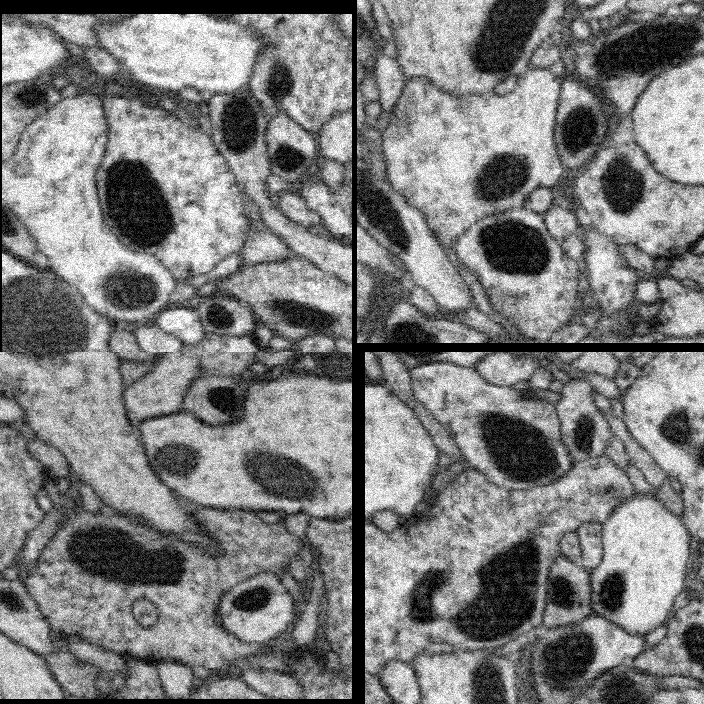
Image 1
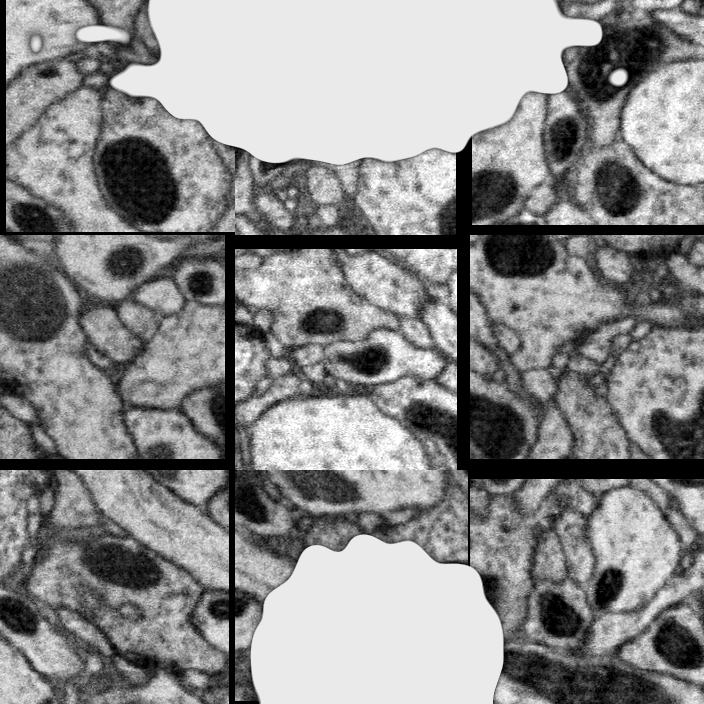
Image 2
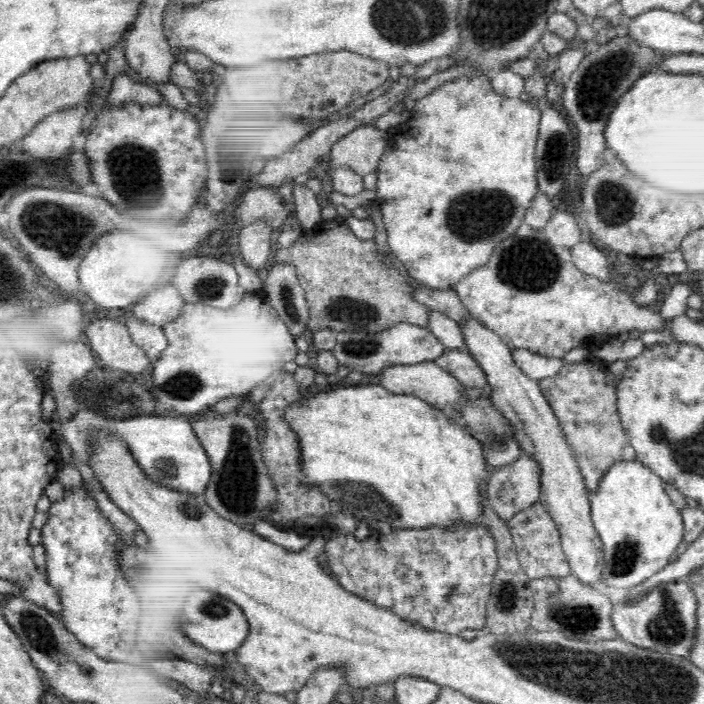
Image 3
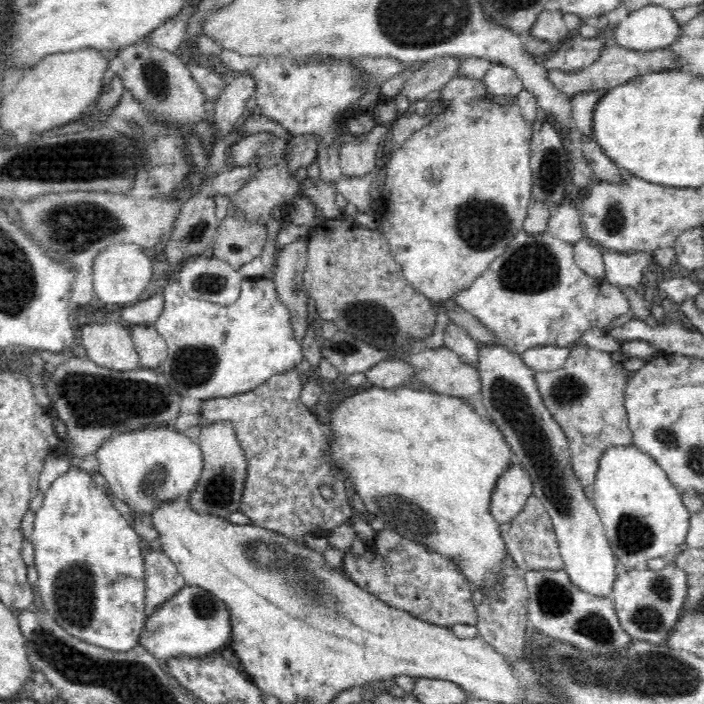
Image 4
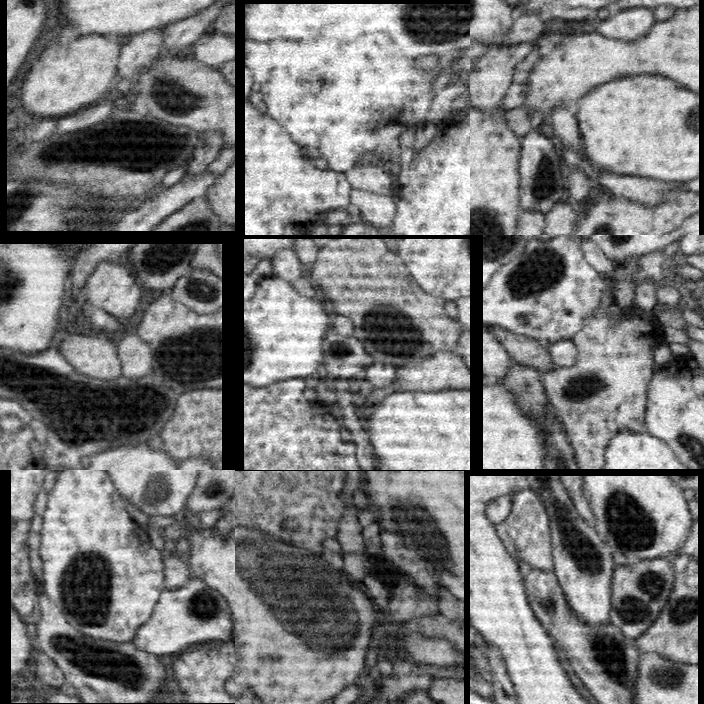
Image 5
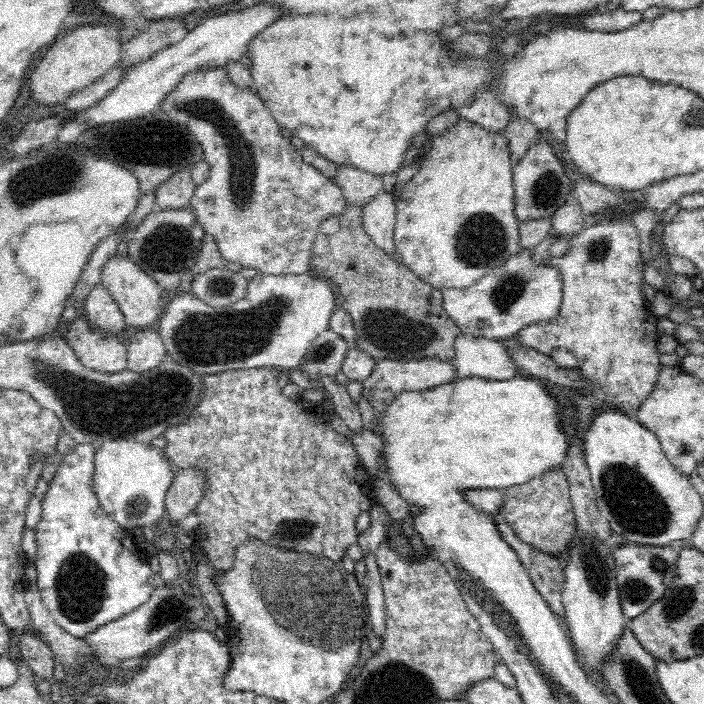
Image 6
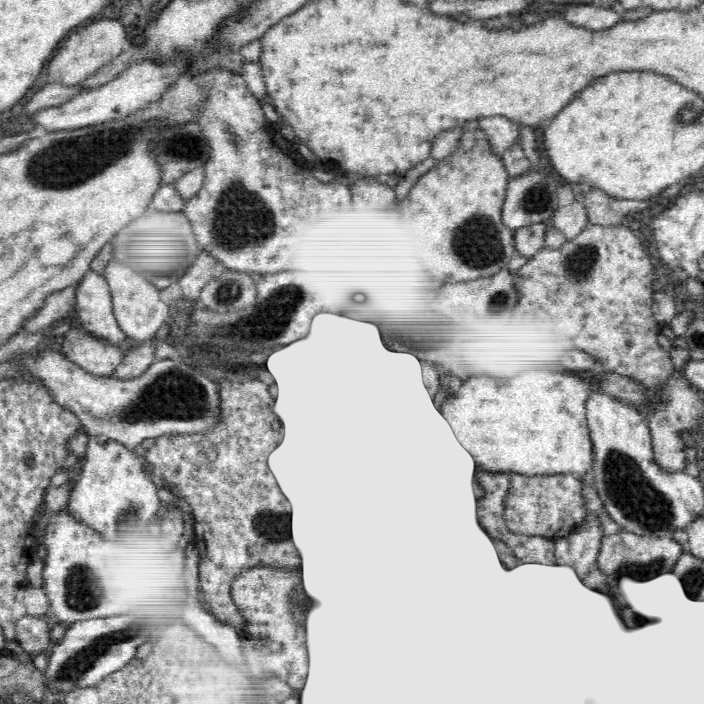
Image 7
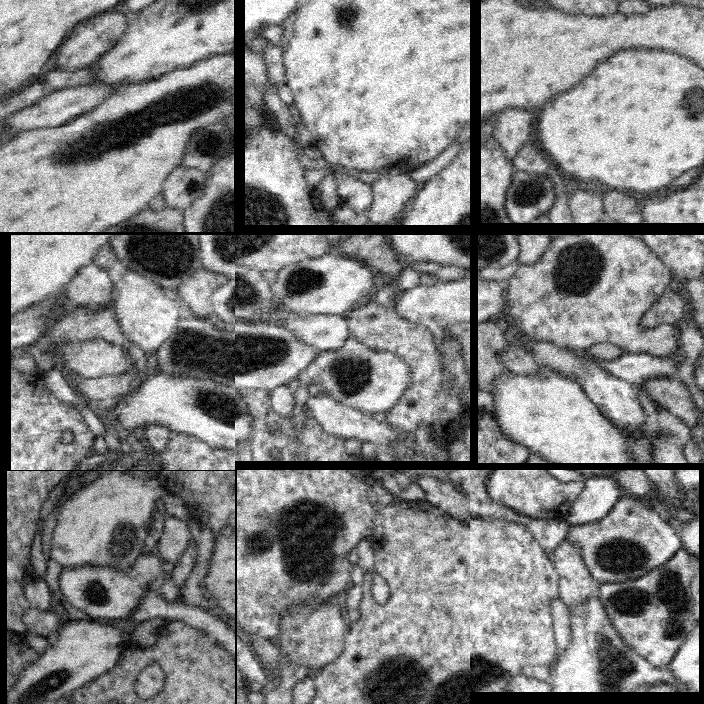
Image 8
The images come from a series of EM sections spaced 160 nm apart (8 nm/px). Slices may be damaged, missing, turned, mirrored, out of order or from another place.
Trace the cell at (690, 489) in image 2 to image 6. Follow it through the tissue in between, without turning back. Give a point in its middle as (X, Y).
(688, 416)

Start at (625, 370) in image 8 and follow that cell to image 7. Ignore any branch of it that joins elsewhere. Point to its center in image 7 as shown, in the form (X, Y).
(534, 425)

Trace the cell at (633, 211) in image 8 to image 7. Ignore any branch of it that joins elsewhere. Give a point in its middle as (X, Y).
(602, 209)

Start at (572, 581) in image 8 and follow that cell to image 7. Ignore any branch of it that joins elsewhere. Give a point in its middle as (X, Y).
(575, 555)

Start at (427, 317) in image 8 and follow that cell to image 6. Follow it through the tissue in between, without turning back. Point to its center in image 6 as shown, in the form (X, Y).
(523, 292)

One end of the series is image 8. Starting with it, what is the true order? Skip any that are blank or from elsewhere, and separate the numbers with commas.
8, 7, 6, 5, 4, 3, 2, 1

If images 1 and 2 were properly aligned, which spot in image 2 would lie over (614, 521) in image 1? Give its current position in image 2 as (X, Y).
(601, 531)

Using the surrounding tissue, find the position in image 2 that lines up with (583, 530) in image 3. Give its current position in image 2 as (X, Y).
(582, 539)

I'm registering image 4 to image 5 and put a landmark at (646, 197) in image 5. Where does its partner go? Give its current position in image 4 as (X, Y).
(651, 197)

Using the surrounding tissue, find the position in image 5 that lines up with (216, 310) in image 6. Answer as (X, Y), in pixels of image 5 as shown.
(203, 319)

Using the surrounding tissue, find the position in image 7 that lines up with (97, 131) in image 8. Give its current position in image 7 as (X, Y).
(99, 134)

